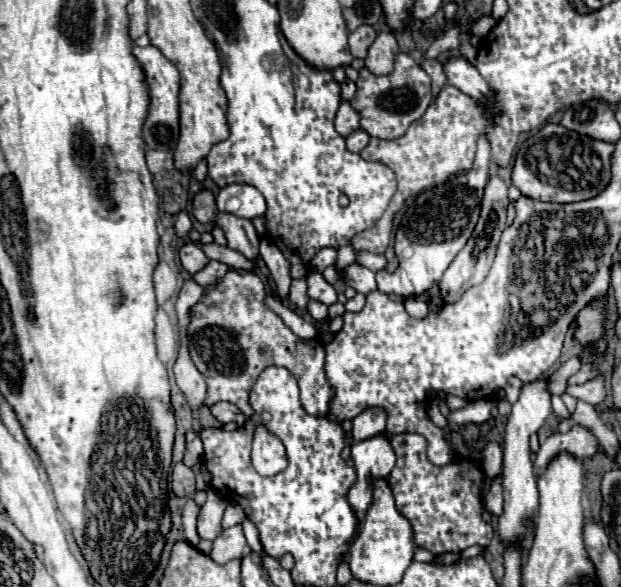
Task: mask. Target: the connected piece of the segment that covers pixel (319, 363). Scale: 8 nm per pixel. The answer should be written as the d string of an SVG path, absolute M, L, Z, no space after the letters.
M228 269L228 273L214 287L206 289L202 299L190 309L188 349L198 371L206 375L206 407L228 401L246 417L252 417L248 393L266 367L280 365L294 367L292 371L298 375L300 399L306 413L312 417L326 417L330 411L332 387L324 377L324 345L318 339L308 341L296 337L274 311L266 309L264 295L264 283L258 275Z

